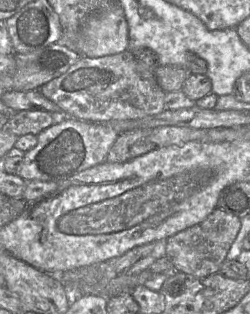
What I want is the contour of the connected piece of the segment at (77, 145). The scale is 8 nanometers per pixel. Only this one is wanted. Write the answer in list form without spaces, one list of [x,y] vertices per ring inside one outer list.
[[[67,118],[53,123],[37,134],[36,145],[22,154],[17,174],[25,181],[60,182],[106,161],[119,133],[108,124]]]

